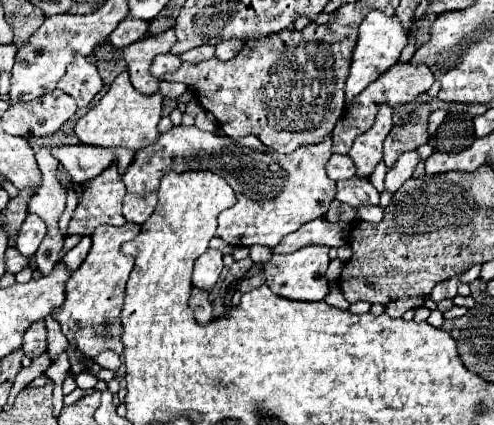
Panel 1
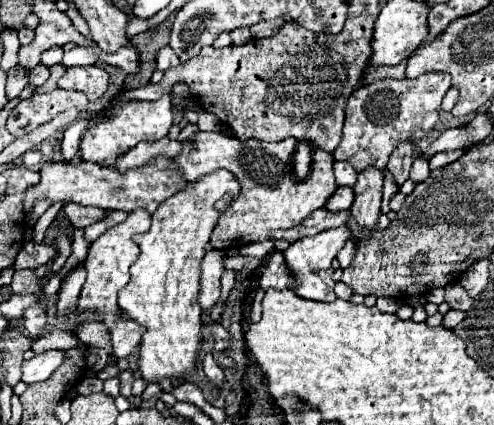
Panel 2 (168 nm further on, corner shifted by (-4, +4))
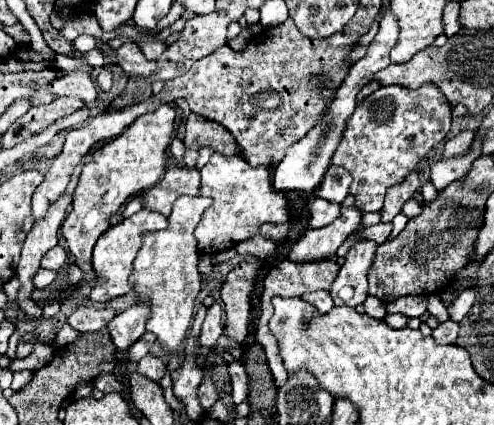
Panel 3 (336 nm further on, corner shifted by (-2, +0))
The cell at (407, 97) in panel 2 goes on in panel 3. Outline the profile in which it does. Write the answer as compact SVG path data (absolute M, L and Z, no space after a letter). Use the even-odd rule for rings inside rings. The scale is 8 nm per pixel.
M423 84L417 90L403 86L381 86L377 92L367 96L357 104L355 112L347 120L347 128L343 132L343 140L333 154L333 164L347 168L353 176L351 194L357 196L357 208L363 212L377 212L383 206L385 190L393 184L399 184L407 172L417 170L417 164L427 152L439 144L451 128L451 104L447 96L435 84Z

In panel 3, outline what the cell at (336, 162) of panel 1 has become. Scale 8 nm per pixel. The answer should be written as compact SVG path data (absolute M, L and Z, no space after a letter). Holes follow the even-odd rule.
M331 166L319 186L319 196L329 202L341 204L349 194L349 186L351 186L351 174L345 168Z

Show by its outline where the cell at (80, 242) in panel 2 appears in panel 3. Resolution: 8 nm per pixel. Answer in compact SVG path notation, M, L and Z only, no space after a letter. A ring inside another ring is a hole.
M161 104L155 112L139 116L125 132L91 152L91 160L83 164L79 186L73 198L73 210L63 222L63 236L69 244L69 252L75 256L75 264L85 272L85 280L93 280L91 252L97 238L111 226L111 216L121 210L127 198L151 188L161 176L167 164L167 148L173 138L175 110L169 104Z

